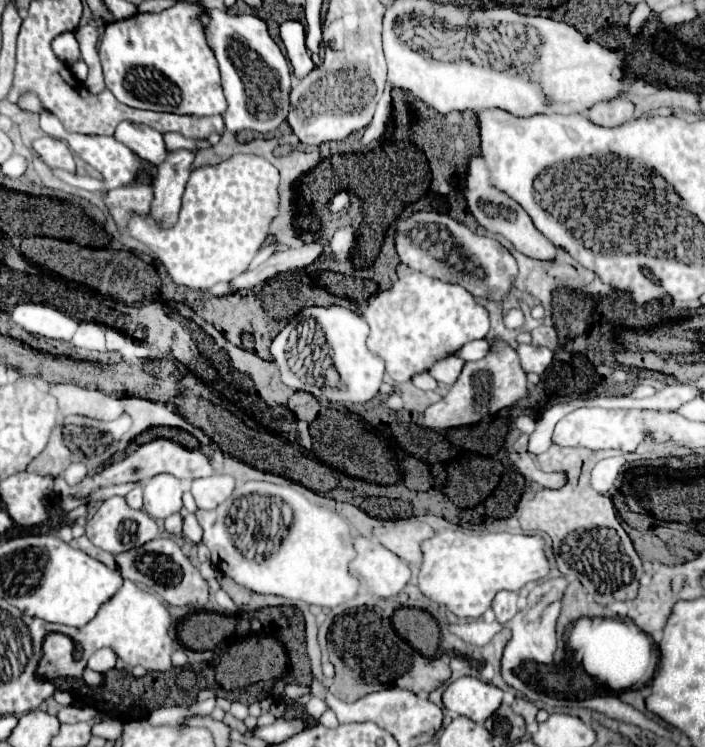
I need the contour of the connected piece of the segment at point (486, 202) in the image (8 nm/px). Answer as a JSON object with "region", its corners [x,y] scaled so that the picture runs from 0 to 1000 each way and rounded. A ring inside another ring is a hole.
{"region":[[[682,209],[668,214],[662,244],[660,244],[660,265],[662,265],[665,281],[674,289],[674,295],[679,297],[679,303],[694,308],[696,313],[716,316],[728,327],[730,335],[736,335],[739,340],[745,340],[750,345],[759,345],[759,348],[784,348],[787,345],[790,332],[756,303],[750,286],[733,270],[728,270],[728,265],[722,265],[716,257],[705,254],[694,244],[694,225],[688,222],[688,214]]]}

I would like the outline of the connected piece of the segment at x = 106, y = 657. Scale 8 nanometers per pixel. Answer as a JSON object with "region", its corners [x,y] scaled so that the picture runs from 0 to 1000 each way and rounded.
{"region":[[[143,867],[143,870],[138,870],[138,873],[126,881],[123,894],[146,902],[146,900],[152,900],[152,897],[157,897],[157,894],[163,892],[163,884],[166,884],[166,878],[163,878],[160,870],[155,870],[155,867]]]}

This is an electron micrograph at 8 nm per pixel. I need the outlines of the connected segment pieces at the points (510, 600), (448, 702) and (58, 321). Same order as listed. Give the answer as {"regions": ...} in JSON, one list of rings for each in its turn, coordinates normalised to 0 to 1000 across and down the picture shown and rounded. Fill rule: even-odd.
{"regions":[[[[708,793],[699,803],[699,819],[711,835],[722,833],[736,817],[736,795],[730,793]]],[[[657,905],[634,918],[628,926],[628,942],[637,953],[662,959],[665,964],[685,969],[711,942],[713,926],[679,908]]],[[[58,404],[24,407],[13,423],[33,442],[52,447],[52,450],[98,458],[106,447],[106,428],[109,426],[104,426],[75,410],[58,407]]]]}

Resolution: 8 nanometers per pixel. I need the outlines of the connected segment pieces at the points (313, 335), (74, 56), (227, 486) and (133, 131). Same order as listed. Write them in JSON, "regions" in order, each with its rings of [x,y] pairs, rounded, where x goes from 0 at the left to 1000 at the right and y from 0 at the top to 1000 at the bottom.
{"regions":[[[[444,410],[444,412],[435,412],[427,420],[421,420],[393,447],[393,452],[384,461],[384,474],[399,495],[401,514],[416,522],[430,522],[450,533],[461,533],[467,538],[523,538],[538,525],[538,517],[540,517],[543,501],[546,501],[546,490],[543,490],[540,479],[535,479],[529,471],[523,471],[523,466],[518,461],[521,447],[523,447],[523,436],[509,420],[504,420],[487,410],[467,410],[467,412]]],[[[92,43],[87,48],[81,48],[75,54],[75,70],[81,72],[81,78],[92,86],[104,86],[115,78],[115,70],[112,70],[112,59],[106,54],[106,46],[104,43]]],[[[305,635],[296,640],[279,640],[274,645],[274,664],[282,680],[305,680],[308,675],[325,667],[328,653],[330,653],[328,637]]],[[[172,163],[163,185],[174,190],[186,203],[191,203],[197,212],[228,220],[240,209],[240,201],[234,195],[231,179],[206,169],[206,166],[191,166],[191,163]]]]}

